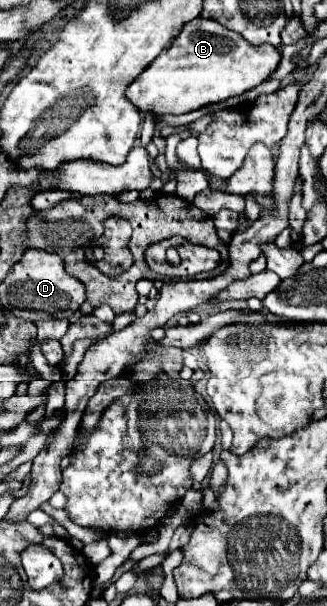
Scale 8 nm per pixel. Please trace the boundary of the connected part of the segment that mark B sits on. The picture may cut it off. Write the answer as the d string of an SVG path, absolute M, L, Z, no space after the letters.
M194 18L174 36L172 46L144 68L144 72L126 88L126 98L142 114L188 114L208 104L238 96L264 80L276 70L280 52L272 44L248 44L238 32L232 32L210 18Z

